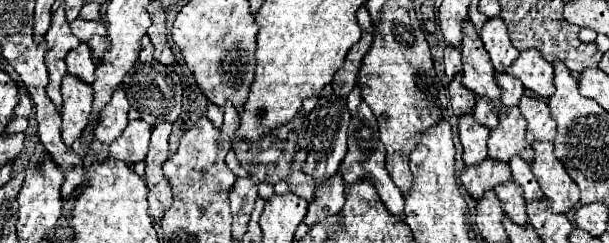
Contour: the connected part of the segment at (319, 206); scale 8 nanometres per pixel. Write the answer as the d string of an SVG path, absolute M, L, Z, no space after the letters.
M336 171L330 177L330 181L316 187L316 199L314 199L314 203L310 203L308 213L304 217L304 223L314 225L314 223L322 221L326 215L334 215L336 211L342 209L344 199L346 199L344 177L340 171Z

